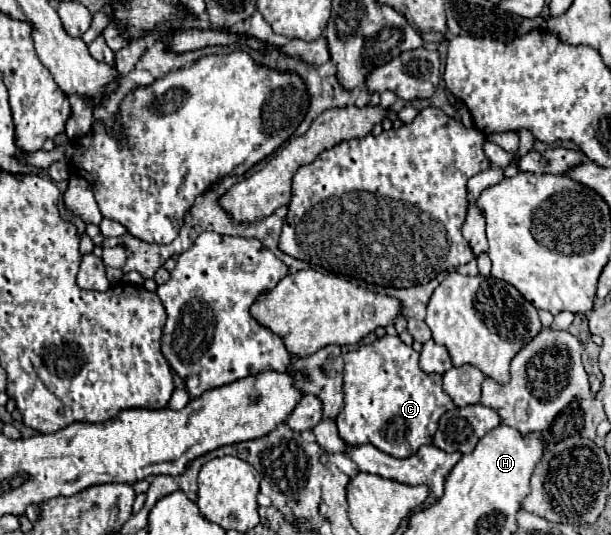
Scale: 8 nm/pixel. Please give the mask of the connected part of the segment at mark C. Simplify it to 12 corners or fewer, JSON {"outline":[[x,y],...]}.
{"outline":[[399,337],[349,351],[347,445],[405,459],[455,409]]}

